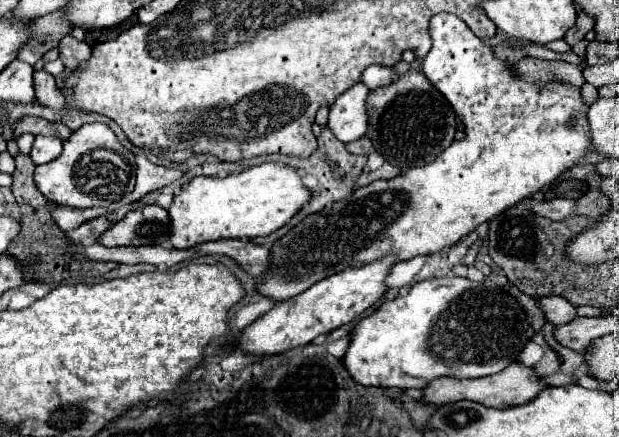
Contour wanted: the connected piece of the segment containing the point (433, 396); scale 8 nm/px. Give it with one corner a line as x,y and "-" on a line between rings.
513,362
505,370
493,374
493,376
487,376
487,378
463,378
463,380
459,380
459,378
437,378
425,388
423,402
447,404
447,402
471,400
471,402
479,402
479,404
485,404
491,408
507,408
507,406
519,406
519,404
531,402
545,388
547,388
547,384
535,372
533,366

